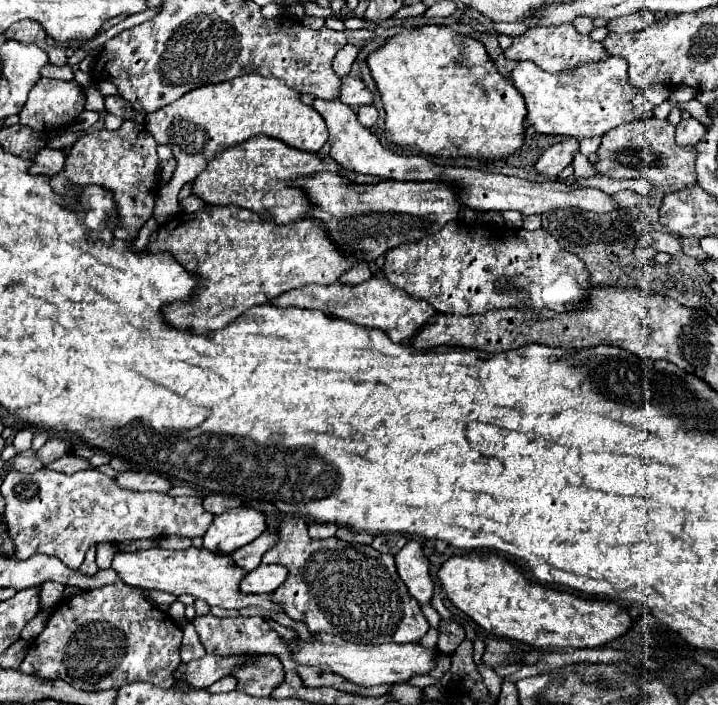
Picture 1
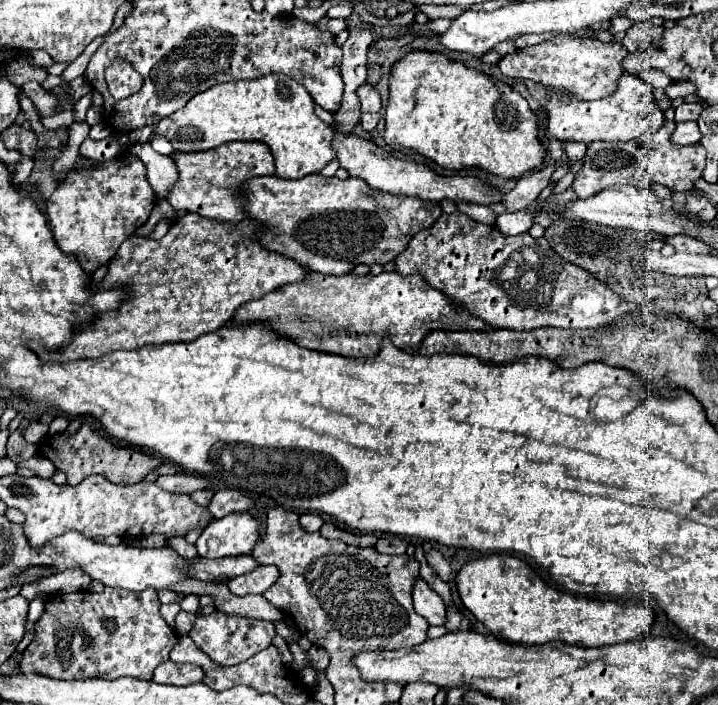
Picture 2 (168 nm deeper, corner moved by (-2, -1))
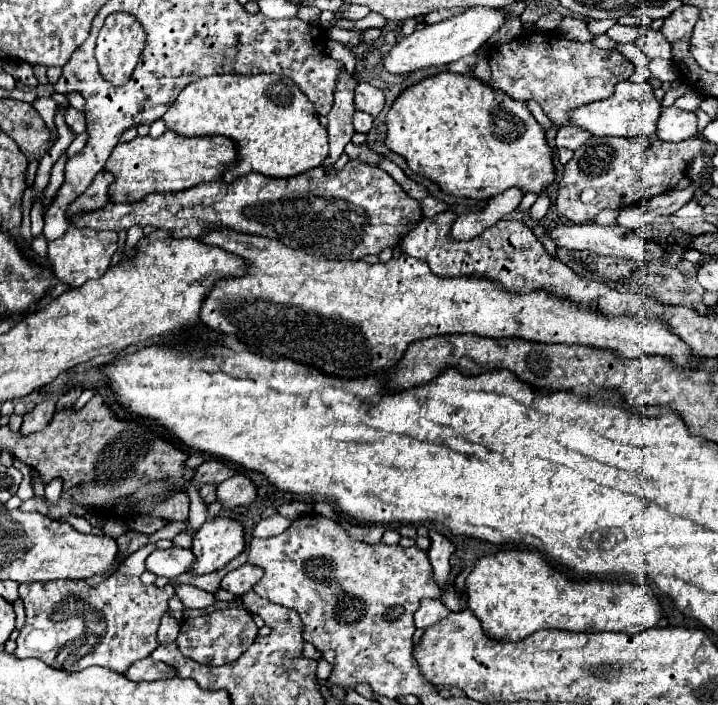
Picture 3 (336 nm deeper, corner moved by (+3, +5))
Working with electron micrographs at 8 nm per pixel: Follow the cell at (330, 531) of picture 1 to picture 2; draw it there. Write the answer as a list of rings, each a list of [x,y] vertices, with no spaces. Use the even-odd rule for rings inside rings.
[[[303,512],[303,514],[299,516],[299,522],[301,522],[301,526],[303,526],[307,532],[317,532],[317,530],[321,528],[321,524],[323,524],[323,520],[321,520],[319,514],[309,514],[309,512]]]

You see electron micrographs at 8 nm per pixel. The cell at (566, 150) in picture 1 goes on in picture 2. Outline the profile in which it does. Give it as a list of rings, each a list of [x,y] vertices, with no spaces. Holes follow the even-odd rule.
[[[547,166],[543,170],[537,170],[529,176],[521,178],[517,182],[517,186],[503,196],[503,204],[505,204],[507,212],[519,212],[519,210],[527,208],[541,194],[541,190],[549,184],[553,170],[555,170],[553,166]]]

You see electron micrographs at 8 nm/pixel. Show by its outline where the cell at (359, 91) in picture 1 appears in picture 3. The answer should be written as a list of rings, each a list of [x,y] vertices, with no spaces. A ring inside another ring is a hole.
[[[360,82],[354,98],[356,110],[366,110],[370,116],[376,116],[384,108],[384,92],[368,82]]]

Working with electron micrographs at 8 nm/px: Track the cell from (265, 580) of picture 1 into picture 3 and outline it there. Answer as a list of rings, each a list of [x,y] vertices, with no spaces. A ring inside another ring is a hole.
[[[244,564],[232,572],[228,572],[224,578],[222,578],[222,588],[232,592],[234,596],[242,596],[246,592],[252,590],[252,586],[256,582],[260,582],[260,578],[264,576],[264,570],[260,566],[254,566],[254,564]]]

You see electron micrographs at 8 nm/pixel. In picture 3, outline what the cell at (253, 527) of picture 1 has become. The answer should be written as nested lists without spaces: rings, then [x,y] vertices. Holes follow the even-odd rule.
[[[228,516],[208,520],[200,530],[194,532],[192,552],[196,562],[194,574],[206,574],[224,568],[230,560],[240,556],[244,550],[244,526]]]

